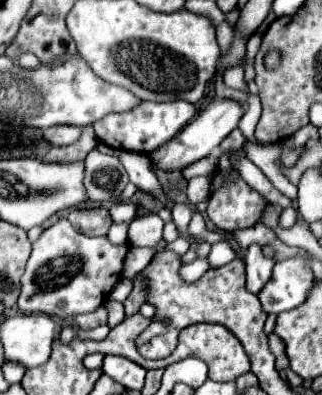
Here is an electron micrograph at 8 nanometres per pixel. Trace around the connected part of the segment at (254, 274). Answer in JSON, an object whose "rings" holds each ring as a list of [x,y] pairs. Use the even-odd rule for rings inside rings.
{"rings":[[[253,243],[245,253],[245,263],[247,263],[247,291],[257,295],[261,287],[265,287],[265,283],[271,279],[271,269],[275,261],[265,259],[261,255],[261,245]]]}

